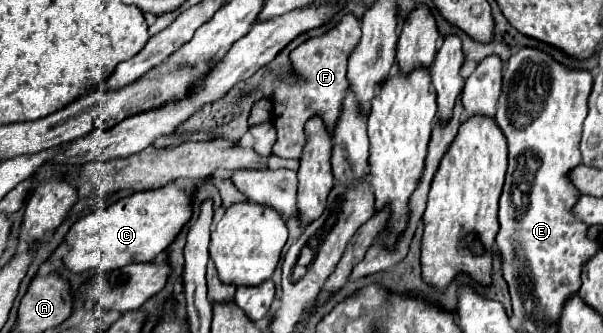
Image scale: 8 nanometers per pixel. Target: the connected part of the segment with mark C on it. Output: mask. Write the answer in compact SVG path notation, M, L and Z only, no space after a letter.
M170 183L154 191L138 191L107 208L98 208L78 219L64 237L68 253L62 257L66 269L80 273L88 269L112 271L130 263L148 263L162 253L190 219L190 195Z

